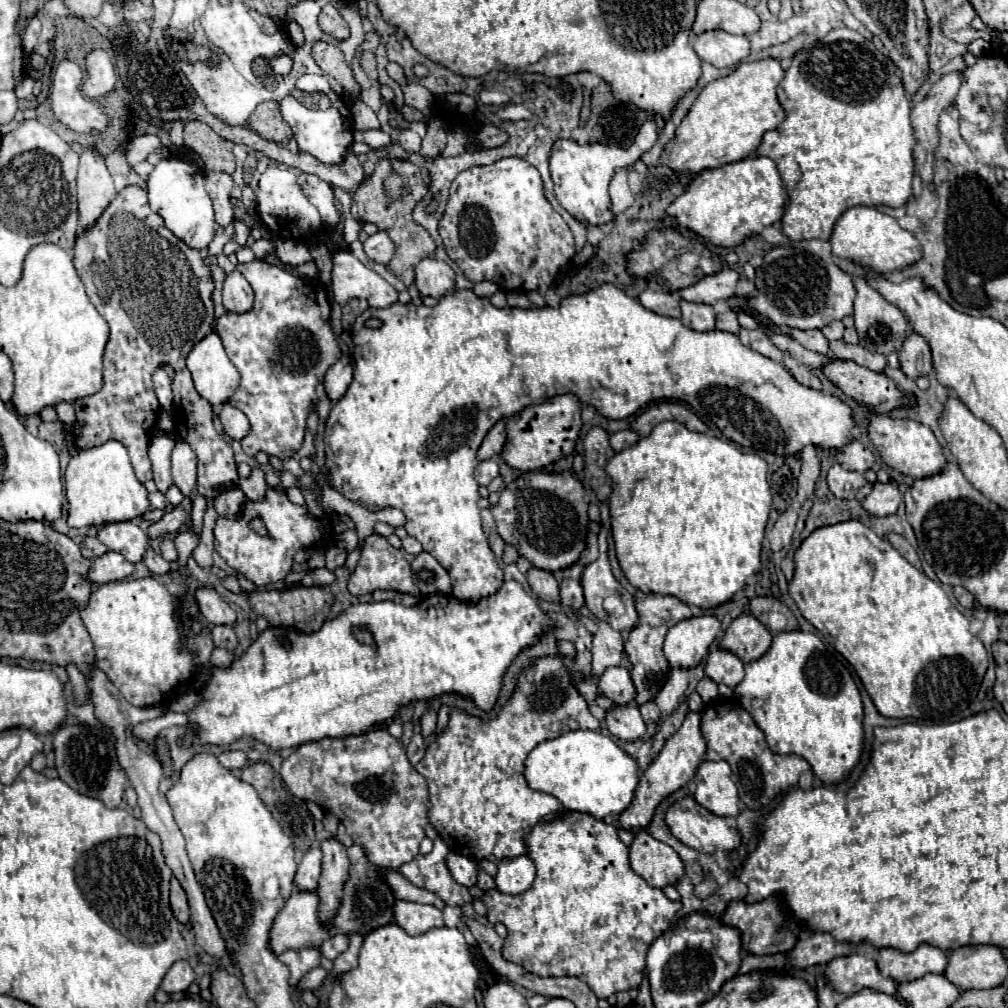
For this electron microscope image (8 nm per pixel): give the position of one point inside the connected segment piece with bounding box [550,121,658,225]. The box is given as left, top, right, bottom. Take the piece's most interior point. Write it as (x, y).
(581, 173)

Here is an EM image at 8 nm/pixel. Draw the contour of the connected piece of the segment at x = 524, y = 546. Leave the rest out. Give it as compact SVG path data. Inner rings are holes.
M528 471L502 489L492 515L500 537L508 545L514 545L534 567L554 573L574 565L586 549L588 503L590 497L584 485L570 471Z

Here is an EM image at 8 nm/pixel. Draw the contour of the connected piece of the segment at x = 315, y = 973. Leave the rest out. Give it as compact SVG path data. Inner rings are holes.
M316 967L316 969L308 971L308 973L306 973L306 975L300 979L298 987L300 987L300 989L314 991L314 989L318 989L318 987L320 987L324 981L326 981L326 971L324 971L322 967Z

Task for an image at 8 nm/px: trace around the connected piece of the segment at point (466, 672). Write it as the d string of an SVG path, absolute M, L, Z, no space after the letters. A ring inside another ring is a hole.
M504 581L502 589L496 593L496 595L490 595L490 597L484 597L480 599L478 603L466 603L466 601L458 601L454 599L452 595L432 595L432 597L424 597L418 605L414 607L404 607L400 603L394 603L394 601L382 601L382 603L358 603L358 605L352 605L348 611L340 613L336 619L328 621L322 625L320 631L316 633L298 633L298 631L292 631L288 633L288 645L286 647L278 637L282 633L282 629L266 629L252 645L250 649L244 653L242 659L236 659L232 663L230 669L214 669L212 671L212 677L210 681L202 687L202 695L204 699L190 711L190 723L192 727L196 729L196 737L186 737L184 739L184 745L190 745L190 743L210 743L210 745L230 745L234 739L240 739L240 737L254 737L266 745L270 745L272 749L288 749L288 747L294 747L294 745L302 745L302 743L308 743L308 741L318 741L318 739L324 739L324 737L346 737L346 735L360 735L364 733L366 729L372 729L376 725L380 725L382 721L394 717L400 709L400 705L404 703L410 703L410 701L416 701L416 699L432 699L434 695L442 695L442 693L448 693L448 691L456 691L456 693L462 693L470 699L474 699L474 703L478 707L482 707L484 711L490 711L492 705L496 703L496 697L498 697L498 691L500 691L500 685L502 685L502 675L506 671L506 667L512 663L512 659L528 645L536 643L538 639L538 633L552 625L552 621L544 615L544 611L540 609L540 605L536 603L536 599L532 599L520 583L516 581ZM364 625L366 629L370 629L374 633L374 639L376 639L376 649L368 647L368 645L362 645L356 641L354 633L356 629Z

